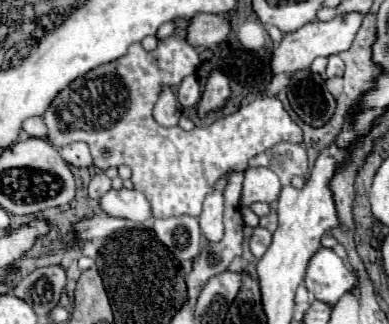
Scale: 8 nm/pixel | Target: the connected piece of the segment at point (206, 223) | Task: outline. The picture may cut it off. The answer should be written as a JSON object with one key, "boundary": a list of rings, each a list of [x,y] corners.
{"boundary":[[[221,179],[215,187],[215,191],[205,199],[203,213],[199,215],[201,231],[207,239],[207,243],[217,243],[223,239],[223,187],[227,179]]]}

